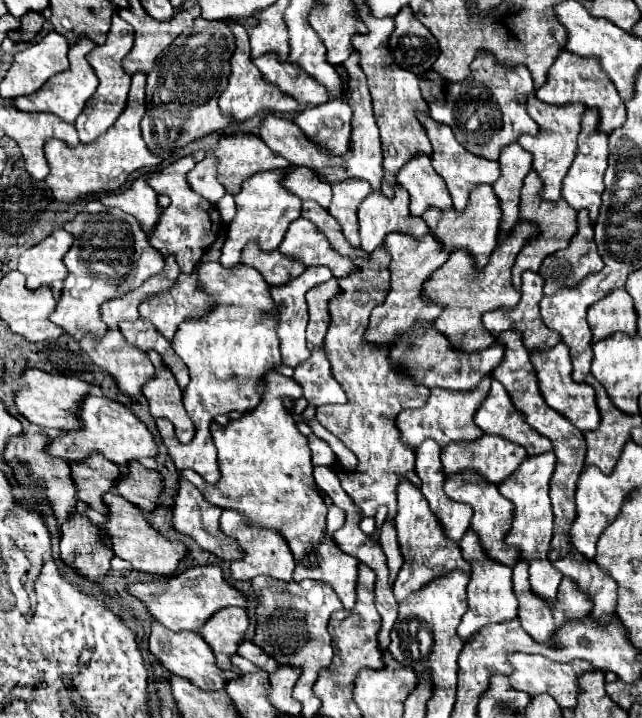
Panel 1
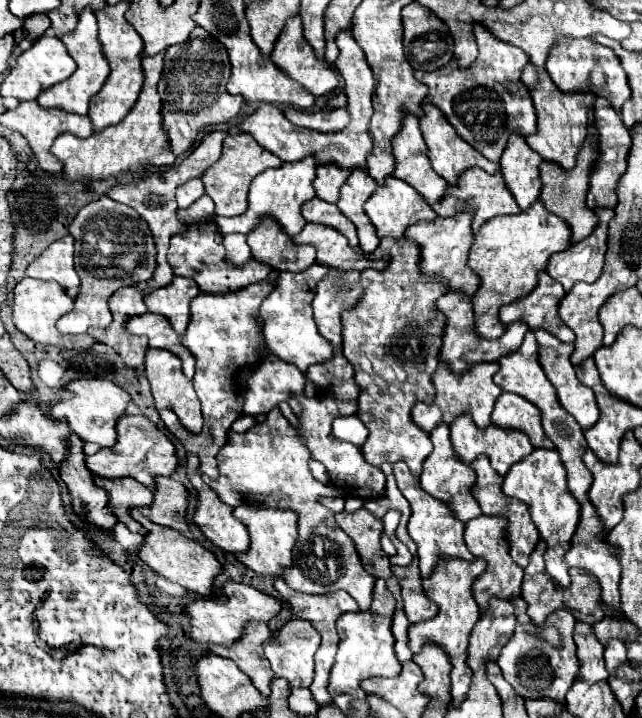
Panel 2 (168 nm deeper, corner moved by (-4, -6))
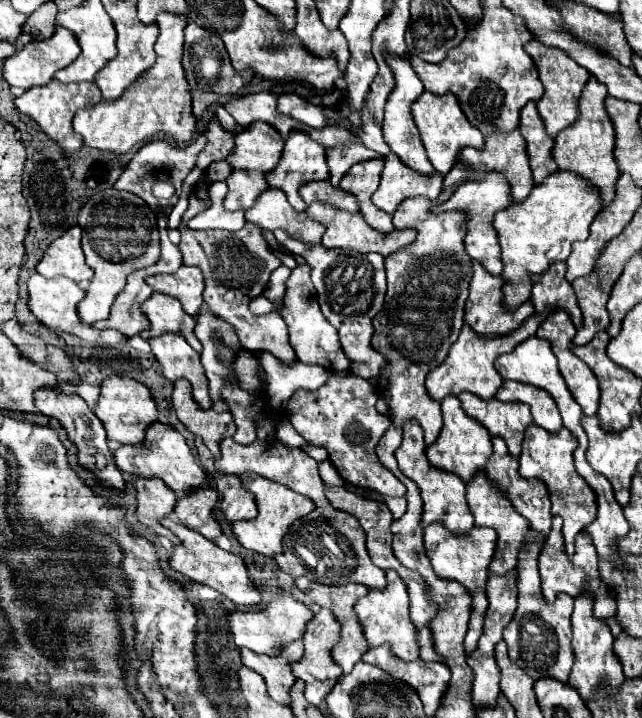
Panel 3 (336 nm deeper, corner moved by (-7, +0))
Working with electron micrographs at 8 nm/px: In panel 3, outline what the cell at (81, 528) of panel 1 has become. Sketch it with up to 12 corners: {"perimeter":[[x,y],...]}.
{"perimeter":[[40,388],[36,410],[56,418],[82,466],[124,488],[106,430],[80,396]]}

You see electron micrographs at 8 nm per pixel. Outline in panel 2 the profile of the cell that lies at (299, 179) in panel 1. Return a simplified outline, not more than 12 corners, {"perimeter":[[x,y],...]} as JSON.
{"perimeter":[[317,166],[315,196],[335,204],[349,170]]}

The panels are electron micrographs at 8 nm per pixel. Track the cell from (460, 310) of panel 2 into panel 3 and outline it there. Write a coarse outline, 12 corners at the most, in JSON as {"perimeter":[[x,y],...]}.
{"perimeter":[[474,262],[464,320],[482,336],[510,334],[532,302],[508,310],[502,276]]}

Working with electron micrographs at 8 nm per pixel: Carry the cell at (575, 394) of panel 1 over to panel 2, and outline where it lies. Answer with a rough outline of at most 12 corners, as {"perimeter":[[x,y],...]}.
{"perimeter":[[533,330],[539,364],[561,406],[589,430],[599,420],[591,388],[575,376],[565,344]]}

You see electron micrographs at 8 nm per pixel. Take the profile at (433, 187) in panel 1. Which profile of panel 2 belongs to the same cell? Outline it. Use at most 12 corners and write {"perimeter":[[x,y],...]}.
{"perimeter":[[415,116],[393,138],[393,176],[413,186],[427,204],[447,184],[429,164]]}

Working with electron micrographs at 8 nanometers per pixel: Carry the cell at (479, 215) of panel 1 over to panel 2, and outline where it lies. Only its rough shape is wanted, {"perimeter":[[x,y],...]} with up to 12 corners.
{"perimeter":[[471,168],[445,198],[437,216],[473,214],[473,234],[491,218],[519,214],[501,174]]}

